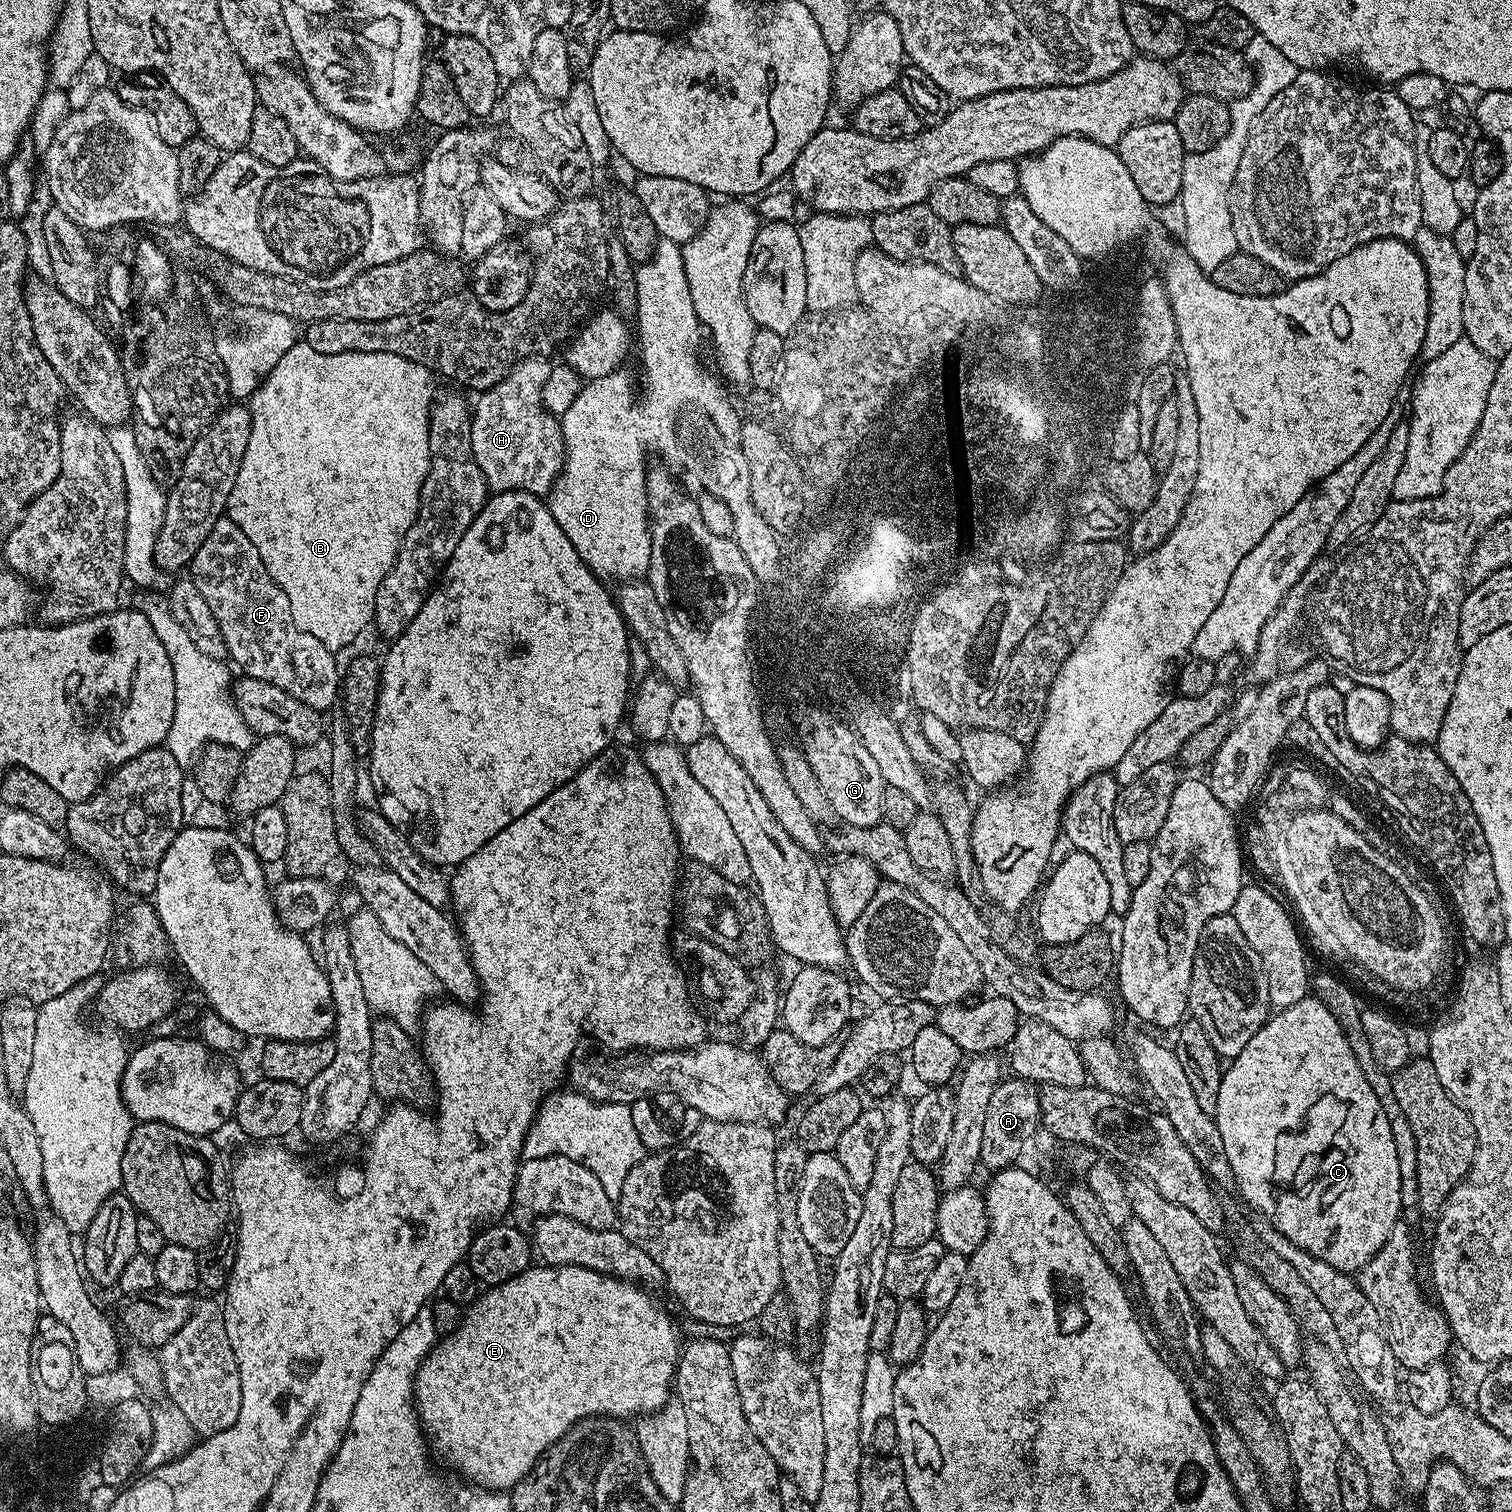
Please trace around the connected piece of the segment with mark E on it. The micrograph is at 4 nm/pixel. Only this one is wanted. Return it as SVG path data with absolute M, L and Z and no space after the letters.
M530 1266L522 1274L489 1287L480 1299L463 1313L459 1329L445 1335L416 1371L416 1414L426 1429L431 1451L437 1457L440 1455L454 1471L461 1472L468 1480L473 1480L468 1482L480 1490L515 1488L532 1471L549 1446L558 1438L562 1438L562 1434L566 1434L566 1430L573 1428L579 1420L584 1420L587 1416L629 1418L628 1416L651 1414L669 1400L674 1388L676 1363L680 1361L682 1351L682 1336L678 1331L677 1321L672 1321L671 1314L662 1305L652 1301L652 1296L648 1293L651 1291L631 1280L620 1280L616 1276L586 1270L582 1266L536 1267Z

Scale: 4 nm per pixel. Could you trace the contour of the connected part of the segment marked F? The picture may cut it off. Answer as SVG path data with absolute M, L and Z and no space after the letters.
M233 520L216 521L206 542L194 554L190 578L220 623L231 663L240 667L244 676L270 682L311 708L327 710L337 703L342 672L338 664L336 668L333 649L296 625L286 594L270 578L254 542L238 530Z

